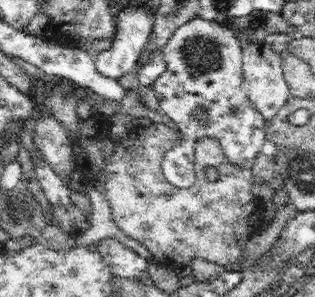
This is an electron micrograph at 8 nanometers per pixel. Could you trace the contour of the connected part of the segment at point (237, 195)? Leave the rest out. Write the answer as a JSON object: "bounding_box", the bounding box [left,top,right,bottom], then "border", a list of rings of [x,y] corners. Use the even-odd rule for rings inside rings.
{"bounding_box":[104,122,262,269],"border":[[[151,122],[150,126],[143,126],[138,127],[135,126],[131,128],[128,132],[128,135],[123,138],[121,141],[116,143],[116,148],[114,149],[113,155],[105,160],[104,168],[105,168],[105,177],[104,177],[104,186],[105,186],[105,194],[107,195],[107,199],[111,208],[112,218],[113,221],[117,224],[119,229],[125,233],[125,235],[131,237],[133,240],[141,241],[141,244],[145,245],[153,256],[153,261],[163,264],[163,266],[168,266],[169,269],[176,269],[177,266],[185,266],[185,264],[191,264],[192,258],[205,258],[205,260],[209,260],[209,262],[214,262],[219,265],[225,265],[230,263],[234,263],[240,260],[241,254],[245,250],[245,244],[249,242],[253,233],[253,226],[250,223],[250,219],[253,215],[253,220],[255,220],[255,216],[260,216],[261,214],[261,207],[262,202],[259,201],[255,195],[251,192],[254,184],[255,179],[253,179],[252,168],[245,167],[242,165],[242,168],[235,167],[235,165],[231,164],[231,161],[225,157],[225,153],[223,153],[223,148],[221,144],[216,139],[209,138],[209,137],[202,137],[196,141],[195,146],[195,173],[196,173],[196,182],[194,186],[191,188],[176,188],[175,186],[170,185],[166,182],[165,176],[162,172],[162,160],[165,157],[165,153],[171,150],[174,146],[177,146],[179,142],[181,142],[181,135],[180,131],[173,131],[173,129],[167,127],[164,123],[161,122]],[[212,166],[217,169],[219,172],[219,178],[216,182],[209,182],[205,175],[205,167]]]}

